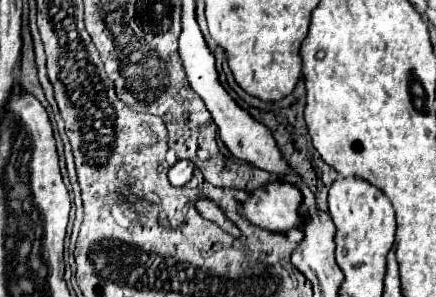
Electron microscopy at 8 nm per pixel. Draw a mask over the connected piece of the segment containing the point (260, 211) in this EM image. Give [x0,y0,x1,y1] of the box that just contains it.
[242,181,304,233]

